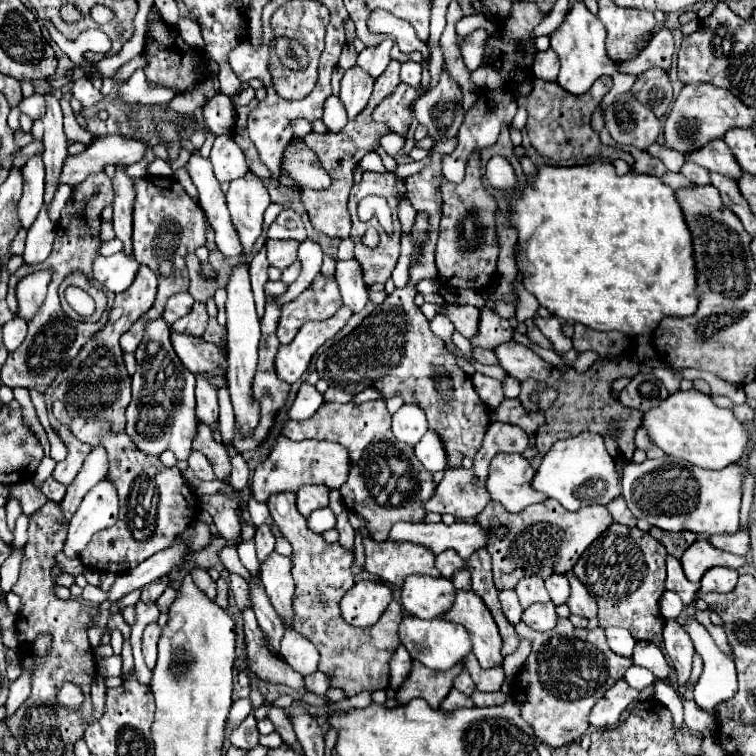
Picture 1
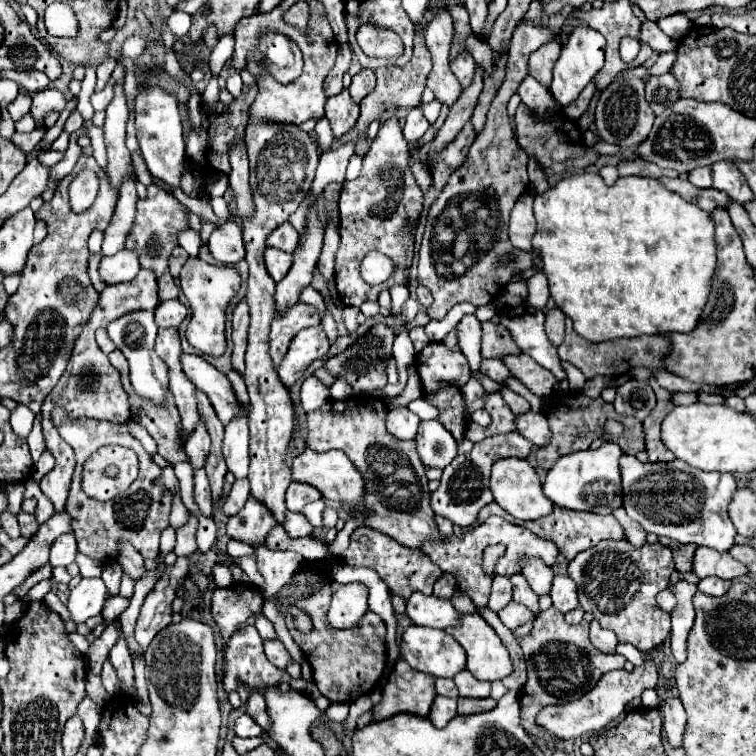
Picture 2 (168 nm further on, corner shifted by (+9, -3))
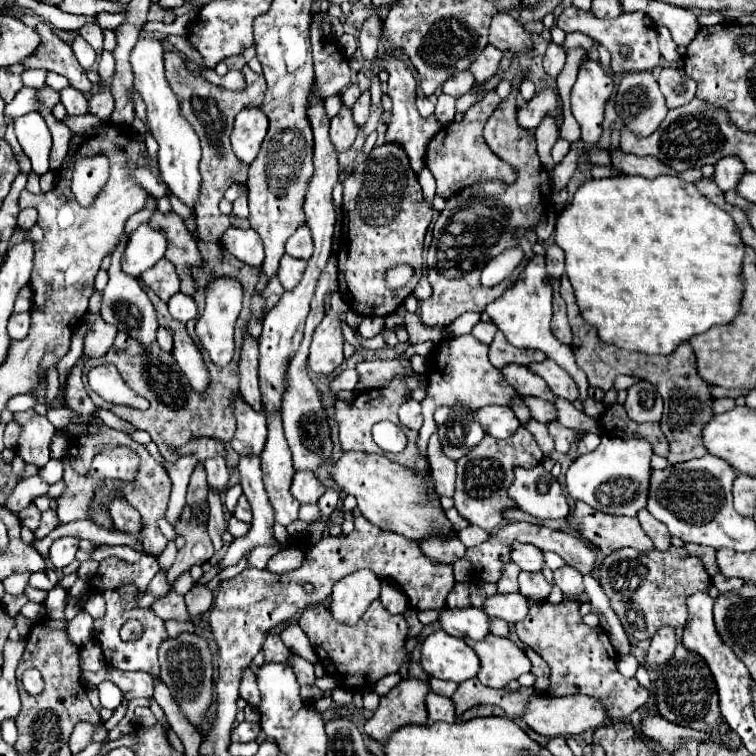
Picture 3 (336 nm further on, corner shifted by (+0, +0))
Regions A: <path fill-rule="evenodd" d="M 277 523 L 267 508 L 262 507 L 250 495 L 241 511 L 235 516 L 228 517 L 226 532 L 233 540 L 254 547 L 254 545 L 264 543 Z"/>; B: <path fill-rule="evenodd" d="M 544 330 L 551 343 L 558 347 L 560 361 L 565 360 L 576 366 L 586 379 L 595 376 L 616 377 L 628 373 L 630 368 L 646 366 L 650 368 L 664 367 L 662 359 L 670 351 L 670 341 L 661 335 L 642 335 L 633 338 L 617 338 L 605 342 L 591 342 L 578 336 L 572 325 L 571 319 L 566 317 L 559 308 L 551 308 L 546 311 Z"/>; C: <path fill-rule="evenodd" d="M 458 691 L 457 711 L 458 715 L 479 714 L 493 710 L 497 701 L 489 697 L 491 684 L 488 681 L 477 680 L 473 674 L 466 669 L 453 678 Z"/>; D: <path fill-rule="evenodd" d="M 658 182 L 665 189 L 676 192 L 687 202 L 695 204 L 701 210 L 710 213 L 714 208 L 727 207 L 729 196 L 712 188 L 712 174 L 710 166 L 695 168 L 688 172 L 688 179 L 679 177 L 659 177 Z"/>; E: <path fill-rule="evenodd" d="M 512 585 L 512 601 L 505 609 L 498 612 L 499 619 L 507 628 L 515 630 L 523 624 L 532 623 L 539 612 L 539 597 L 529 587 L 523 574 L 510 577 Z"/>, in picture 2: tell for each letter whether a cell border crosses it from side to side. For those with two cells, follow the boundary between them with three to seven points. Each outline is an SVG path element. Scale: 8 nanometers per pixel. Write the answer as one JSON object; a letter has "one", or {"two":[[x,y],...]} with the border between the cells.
{"A":"one","B":{"two":[[566,317],[563,323],[563,339],[558,347]]},"C":{"two":[[459,697],[474,697],[488,697]]},"D":{"two":[[687,181],[701,188],[711,187]]},"E":{"two":[[512,601],[524,604],[535,615]]}}

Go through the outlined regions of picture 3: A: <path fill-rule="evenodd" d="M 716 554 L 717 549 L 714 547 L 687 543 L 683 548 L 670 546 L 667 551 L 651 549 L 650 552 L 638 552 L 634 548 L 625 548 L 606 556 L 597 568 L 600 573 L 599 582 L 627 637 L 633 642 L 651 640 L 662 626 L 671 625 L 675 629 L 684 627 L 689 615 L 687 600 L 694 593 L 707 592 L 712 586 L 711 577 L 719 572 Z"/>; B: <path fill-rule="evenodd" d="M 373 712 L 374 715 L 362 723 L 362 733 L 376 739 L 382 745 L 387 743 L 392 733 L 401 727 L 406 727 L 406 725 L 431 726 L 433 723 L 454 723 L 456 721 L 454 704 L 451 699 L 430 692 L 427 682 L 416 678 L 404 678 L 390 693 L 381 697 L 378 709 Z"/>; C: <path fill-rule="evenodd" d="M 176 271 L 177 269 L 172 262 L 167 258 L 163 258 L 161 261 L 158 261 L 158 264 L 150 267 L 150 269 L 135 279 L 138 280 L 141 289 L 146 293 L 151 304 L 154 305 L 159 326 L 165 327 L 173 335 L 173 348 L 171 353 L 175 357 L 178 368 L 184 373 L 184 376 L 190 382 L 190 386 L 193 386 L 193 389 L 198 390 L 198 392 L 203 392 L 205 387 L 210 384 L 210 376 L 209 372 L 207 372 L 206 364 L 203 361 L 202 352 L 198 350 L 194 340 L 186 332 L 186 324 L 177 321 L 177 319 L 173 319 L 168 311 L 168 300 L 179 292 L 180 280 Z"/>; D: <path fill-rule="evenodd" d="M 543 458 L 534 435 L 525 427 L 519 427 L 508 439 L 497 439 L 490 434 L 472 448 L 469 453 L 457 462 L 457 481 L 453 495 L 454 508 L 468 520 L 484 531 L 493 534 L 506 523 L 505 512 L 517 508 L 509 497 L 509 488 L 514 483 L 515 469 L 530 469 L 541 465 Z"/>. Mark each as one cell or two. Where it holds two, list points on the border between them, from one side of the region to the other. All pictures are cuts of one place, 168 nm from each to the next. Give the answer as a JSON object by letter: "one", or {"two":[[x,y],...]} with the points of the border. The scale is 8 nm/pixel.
{"A":{"two":[[682,548],[690,555],[695,555],[701,560],[710,577]]},"B":{"two":[[429,692],[424,697],[427,724]]},"C":{"two":[[141,276],[140,279],[161,300],[166,302]]},"D":"one"}

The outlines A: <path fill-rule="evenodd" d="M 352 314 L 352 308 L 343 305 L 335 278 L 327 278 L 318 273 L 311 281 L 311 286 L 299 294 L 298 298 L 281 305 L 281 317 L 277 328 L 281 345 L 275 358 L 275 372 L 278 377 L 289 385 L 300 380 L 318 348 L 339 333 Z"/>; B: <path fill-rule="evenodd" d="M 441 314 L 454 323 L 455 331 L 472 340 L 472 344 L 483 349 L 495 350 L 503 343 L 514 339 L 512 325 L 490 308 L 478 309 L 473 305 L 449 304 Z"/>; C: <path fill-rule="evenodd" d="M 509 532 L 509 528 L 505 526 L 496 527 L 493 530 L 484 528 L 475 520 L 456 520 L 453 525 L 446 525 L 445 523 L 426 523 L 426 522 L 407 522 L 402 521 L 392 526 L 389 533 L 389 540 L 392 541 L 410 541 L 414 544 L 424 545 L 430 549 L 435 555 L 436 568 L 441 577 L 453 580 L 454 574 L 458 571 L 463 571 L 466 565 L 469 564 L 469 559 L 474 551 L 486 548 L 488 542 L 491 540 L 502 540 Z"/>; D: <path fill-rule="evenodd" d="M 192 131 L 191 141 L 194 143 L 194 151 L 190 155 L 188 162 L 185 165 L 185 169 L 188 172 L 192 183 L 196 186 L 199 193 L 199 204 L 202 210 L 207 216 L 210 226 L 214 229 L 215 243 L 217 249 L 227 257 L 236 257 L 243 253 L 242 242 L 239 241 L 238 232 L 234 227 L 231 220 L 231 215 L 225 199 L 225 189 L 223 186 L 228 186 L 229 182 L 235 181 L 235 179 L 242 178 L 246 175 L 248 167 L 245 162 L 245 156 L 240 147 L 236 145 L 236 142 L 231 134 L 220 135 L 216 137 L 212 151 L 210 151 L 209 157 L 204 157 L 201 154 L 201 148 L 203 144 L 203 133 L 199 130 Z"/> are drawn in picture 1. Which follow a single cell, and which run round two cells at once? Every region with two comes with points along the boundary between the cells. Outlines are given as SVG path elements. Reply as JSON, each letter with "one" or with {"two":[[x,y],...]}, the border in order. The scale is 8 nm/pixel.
{"A":{"two":[[342,303],[332,316],[320,321],[307,321],[289,343],[281,345]]},"B":{"two":[[481,310],[478,317],[478,330],[472,340]]},"C":{"two":[[437,556],[442,551],[452,549],[466,564]]},"D":{"two":[[209,157],[212,172],[215,178],[223,185]]}}

